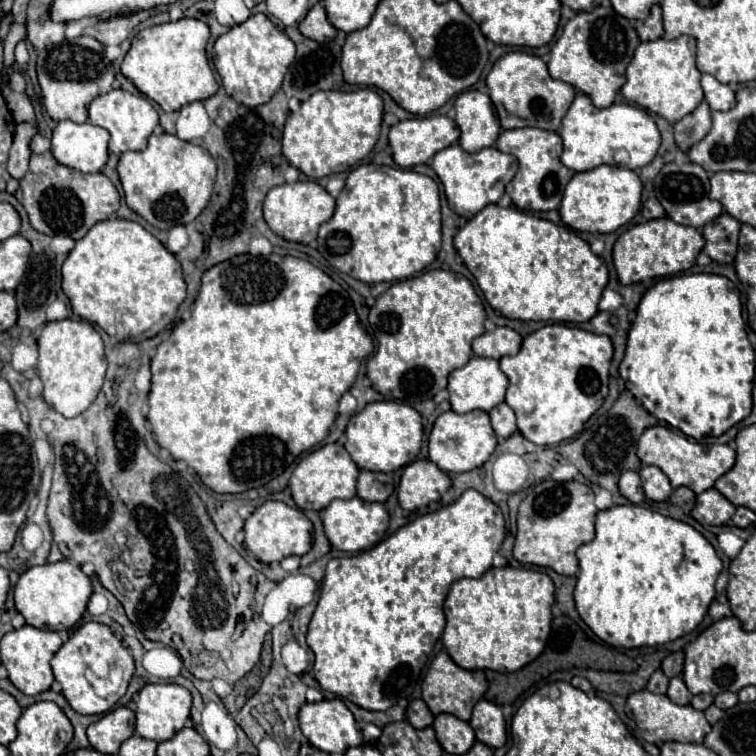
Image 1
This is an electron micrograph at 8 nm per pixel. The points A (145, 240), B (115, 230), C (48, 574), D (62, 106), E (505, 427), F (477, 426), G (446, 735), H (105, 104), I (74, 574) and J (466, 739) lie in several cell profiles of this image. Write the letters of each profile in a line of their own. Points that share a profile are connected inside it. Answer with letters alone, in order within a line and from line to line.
A B
C I
D
E
F
G J
H

